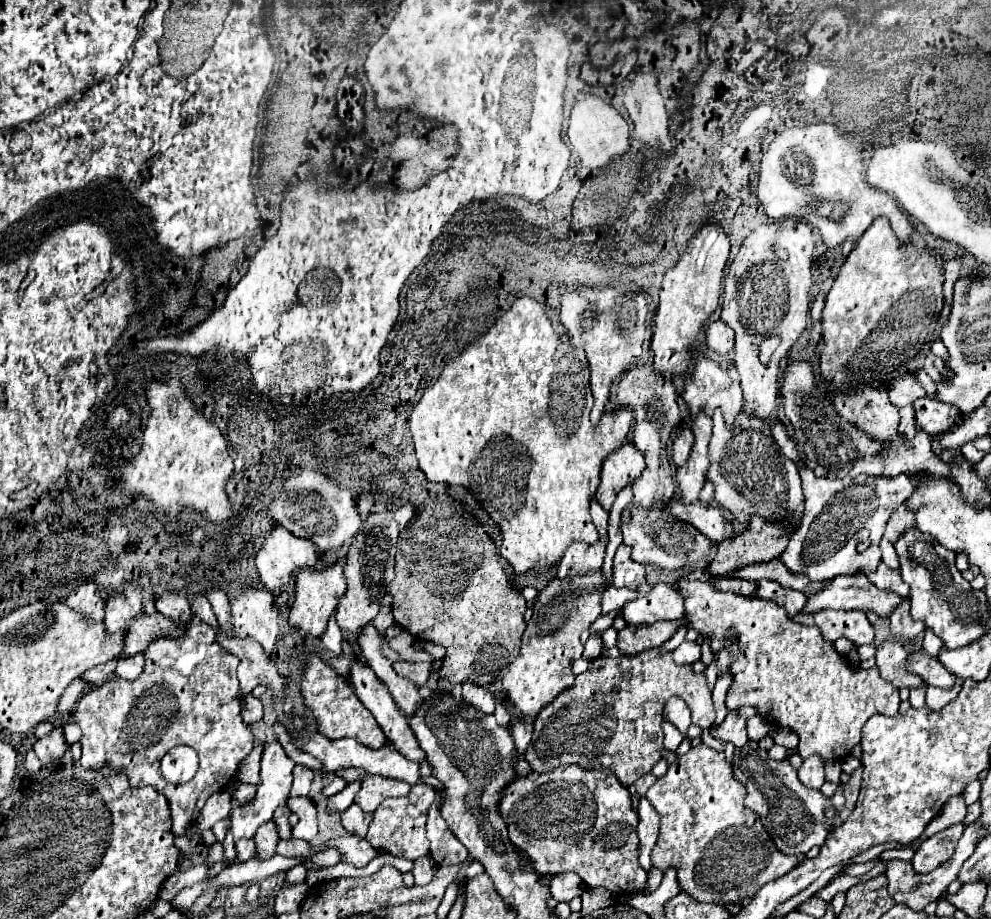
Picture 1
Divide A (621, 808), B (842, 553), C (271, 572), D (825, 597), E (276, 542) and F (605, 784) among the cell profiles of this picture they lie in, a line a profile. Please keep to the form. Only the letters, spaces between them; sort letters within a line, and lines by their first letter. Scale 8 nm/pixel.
A F
B
C E
D

